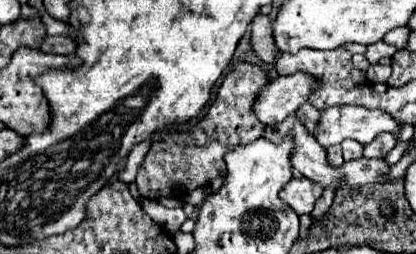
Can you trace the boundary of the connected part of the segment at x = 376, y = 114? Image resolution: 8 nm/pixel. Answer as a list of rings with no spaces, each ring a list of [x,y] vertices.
[[[338,105],[320,113],[314,137],[322,147],[338,145],[344,139],[354,139],[366,145],[382,133],[390,133],[396,139],[400,137],[400,123],[390,113],[358,105]]]

